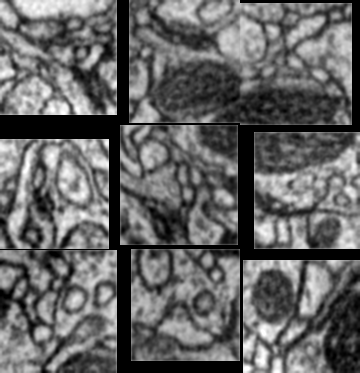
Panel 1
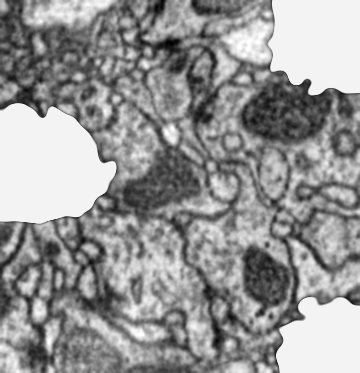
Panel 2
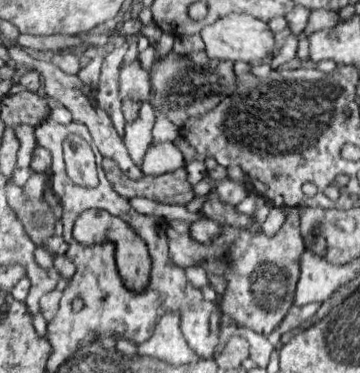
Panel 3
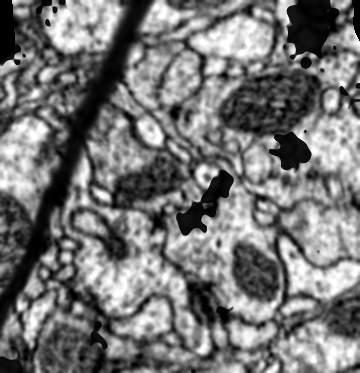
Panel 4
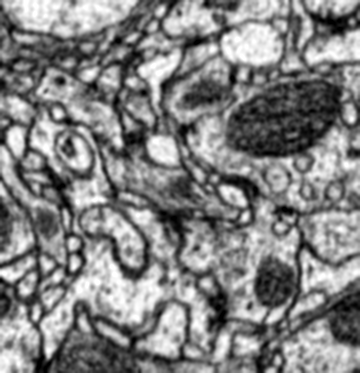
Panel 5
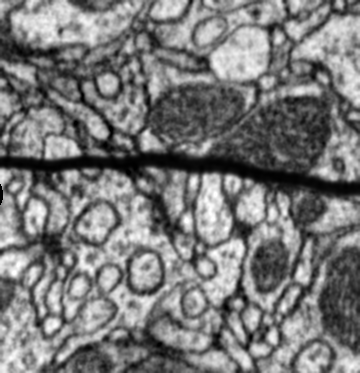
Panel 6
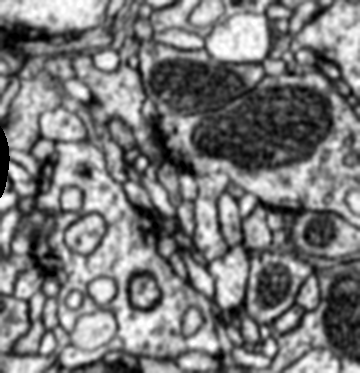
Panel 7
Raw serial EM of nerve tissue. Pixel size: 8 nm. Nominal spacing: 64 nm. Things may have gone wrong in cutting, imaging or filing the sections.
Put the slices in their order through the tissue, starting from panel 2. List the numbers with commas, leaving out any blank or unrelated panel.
2, 4, 5, 3, 1, 6, 7

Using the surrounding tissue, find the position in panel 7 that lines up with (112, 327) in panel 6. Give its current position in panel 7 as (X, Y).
(111, 344)

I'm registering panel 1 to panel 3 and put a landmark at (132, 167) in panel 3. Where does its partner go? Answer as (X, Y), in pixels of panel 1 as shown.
(127, 157)

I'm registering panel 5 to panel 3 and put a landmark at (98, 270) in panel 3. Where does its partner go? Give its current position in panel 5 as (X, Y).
(100, 268)

